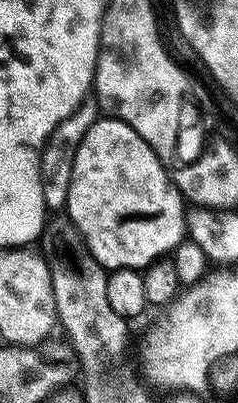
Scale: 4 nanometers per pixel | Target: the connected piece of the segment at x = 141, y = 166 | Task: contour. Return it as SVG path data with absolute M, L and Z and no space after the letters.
M114 118L95 120L85 138L81 138L77 158L73 158L73 178L69 182L65 214L77 226L93 258L97 258L99 265L108 270L146 268L148 264L174 252L184 240L187 230L185 201L178 186L172 182L167 167L157 158L149 142L133 130L133 126Z

